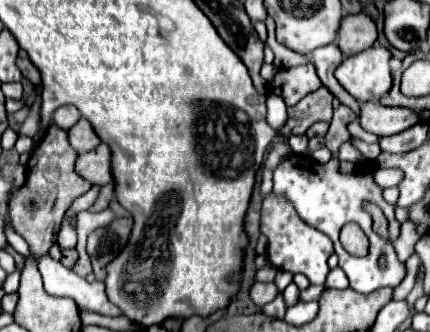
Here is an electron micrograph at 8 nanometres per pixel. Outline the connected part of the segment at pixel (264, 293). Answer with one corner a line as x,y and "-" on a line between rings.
256,282
256,284
252,286
252,290
250,290
252,300
254,300
256,304
260,304
260,306
272,302
272,300
276,298
276,294
278,294
276,284
266,284
266,282

